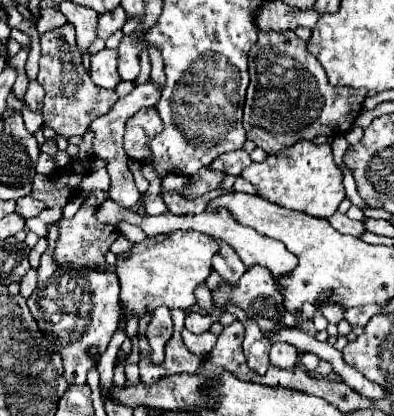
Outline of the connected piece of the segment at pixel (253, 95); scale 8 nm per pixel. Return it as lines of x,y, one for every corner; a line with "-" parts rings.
260,32
248,56
248,74
250,84
244,104
244,130
246,138
262,148
266,154
278,154
280,150
292,146
298,140
314,140
316,136
344,136
360,116
362,102
366,98
366,90
330,86
324,68
306,50
306,42
300,40
294,32

